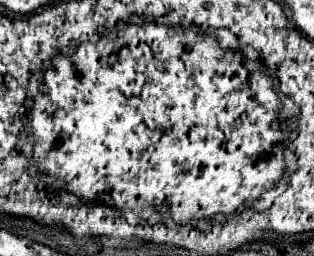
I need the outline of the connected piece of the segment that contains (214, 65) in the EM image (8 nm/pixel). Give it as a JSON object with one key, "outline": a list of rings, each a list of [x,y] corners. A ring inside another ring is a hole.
{"outline":[[[129,23],[127,27],[123,27],[123,31],[109,33],[95,43],[91,41],[81,43],[75,55],[71,57],[59,55],[53,63],[55,65],[45,71],[45,83],[41,87],[41,93],[31,101],[31,111],[27,115],[29,127],[25,125],[25,133],[33,133],[35,137],[33,157],[37,159],[37,169],[47,171],[49,175],[61,177],[65,181],[65,189],[73,191],[83,201],[103,199],[109,205],[115,205],[119,209],[133,209],[143,219],[149,219],[155,211],[161,211],[163,215],[169,213],[177,225],[191,225],[197,219],[211,221],[217,213],[229,215],[237,211],[237,207],[243,201],[251,203],[259,199],[261,191],[265,187],[275,185],[275,181],[283,175],[283,145],[281,145],[281,157],[279,157],[279,143],[283,143],[283,129],[275,117],[277,109],[281,107],[281,99],[271,89],[271,81],[257,59],[245,61],[239,51],[221,49],[213,37],[207,37],[207,35],[197,37],[195,31],[183,31],[181,27],[171,27],[171,25]],[[39,149],[51,151],[51,155],[47,157],[47,165],[37,157]]]}

